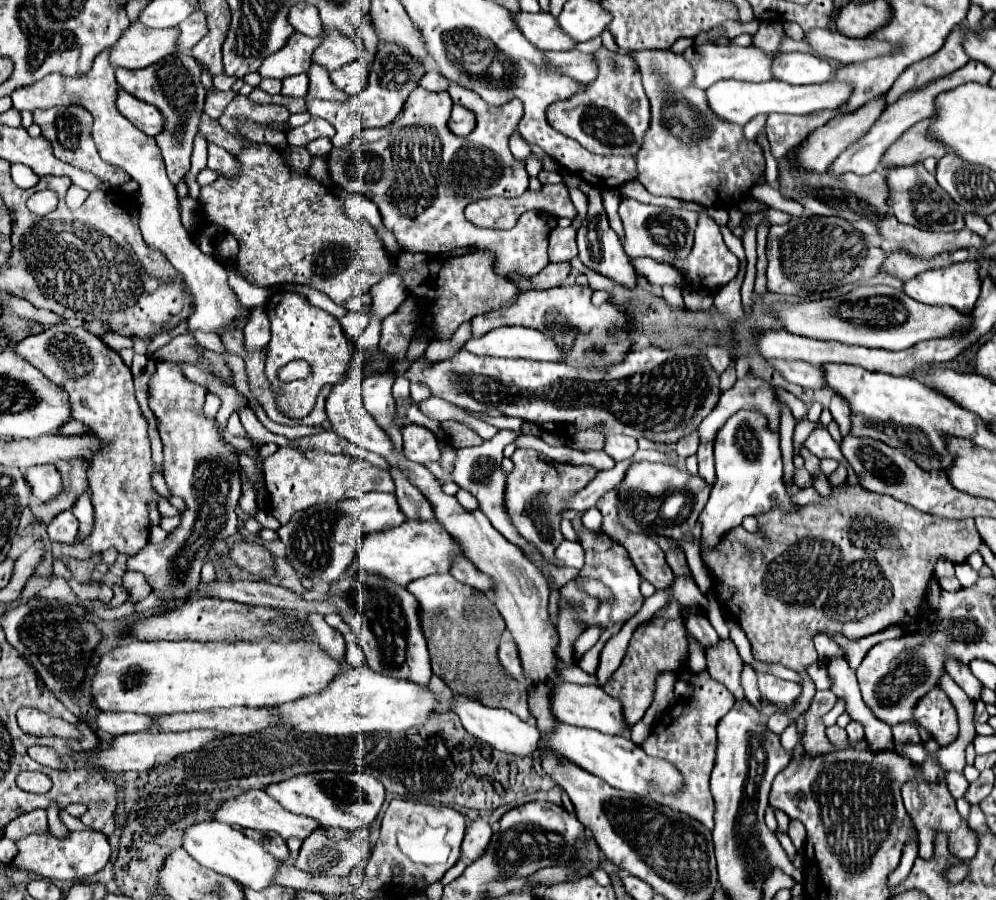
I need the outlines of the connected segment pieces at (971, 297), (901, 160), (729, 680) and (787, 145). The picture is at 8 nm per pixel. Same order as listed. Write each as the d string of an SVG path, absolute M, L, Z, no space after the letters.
M964 261L952 267L944 267L944 271L926 271L924 275L917 275L904 284L904 291L912 295L912 299L928 305L950 305L956 311L970 315L972 307L980 295L980 275L976 275L976 263Z
M924 119L916 123L912 129L908 129L882 157L882 167L906 167L924 161L926 157L942 159L948 153L948 147L944 143L932 143L928 139L928 123L932 119Z
M720 639L716 647L706 649L706 661L708 661L708 673L722 681L736 699L744 697L744 689L740 685L740 671L742 671L742 659L730 639Z
M820 111L812 115L768 115L766 133L770 135L772 155L782 159L792 147L796 147L796 143L806 139L810 131L824 125L834 115L834 111Z

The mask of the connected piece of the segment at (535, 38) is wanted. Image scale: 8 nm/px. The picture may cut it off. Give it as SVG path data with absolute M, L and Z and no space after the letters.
M542 11L534 13L534 15L518 13L516 21L518 21L518 27L522 29L522 33L526 35L526 39L532 41L538 49L570 51L578 45L574 39L568 39L568 35L564 35L564 31L560 31L560 25L548 13L542 13Z

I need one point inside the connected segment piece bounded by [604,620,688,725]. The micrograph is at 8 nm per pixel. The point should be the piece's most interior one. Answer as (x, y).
(663, 647)

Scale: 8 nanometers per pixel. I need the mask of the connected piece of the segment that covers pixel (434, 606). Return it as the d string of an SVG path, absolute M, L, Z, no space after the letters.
M428 575L406 585L422 607L422 629L428 641L432 671L456 693L476 699L486 707L504 707L518 717L528 717L526 685L512 681L498 659L498 641L504 619L488 597L458 583L452 575Z

